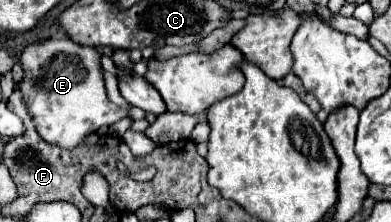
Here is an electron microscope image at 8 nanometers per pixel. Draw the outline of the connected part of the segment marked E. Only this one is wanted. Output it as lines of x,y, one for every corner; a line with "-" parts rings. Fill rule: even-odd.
52,38
42,44
28,46
20,60
24,68
20,90
34,116
38,132
46,142
70,150
98,128
129,117
124,109
112,104
106,96
100,54
96,48
74,44
70,38

